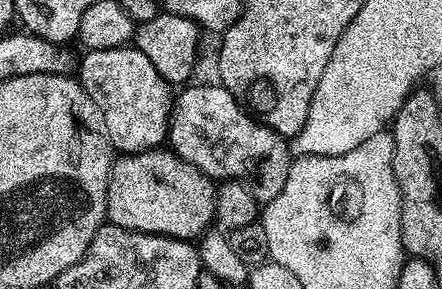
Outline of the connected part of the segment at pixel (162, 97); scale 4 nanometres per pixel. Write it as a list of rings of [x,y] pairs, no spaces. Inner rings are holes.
[[[125,46],[123,48],[111,48],[110,50],[94,50],[93,52],[85,51],[82,59],[78,64],[78,79],[81,86],[86,90],[86,94],[94,102],[94,106],[98,106],[98,110],[102,114],[104,119],[104,131],[108,134],[108,141],[112,144],[113,149],[117,153],[127,154],[129,152],[148,152],[151,148],[159,148],[167,141],[168,138],[168,126],[170,123],[170,117],[172,115],[172,105],[174,103],[174,92],[170,87],[170,84],[164,80],[162,74],[154,68],[154,63],[150,62],[149,58],[146,58],[145,54],[138,51],[133,46]]]

